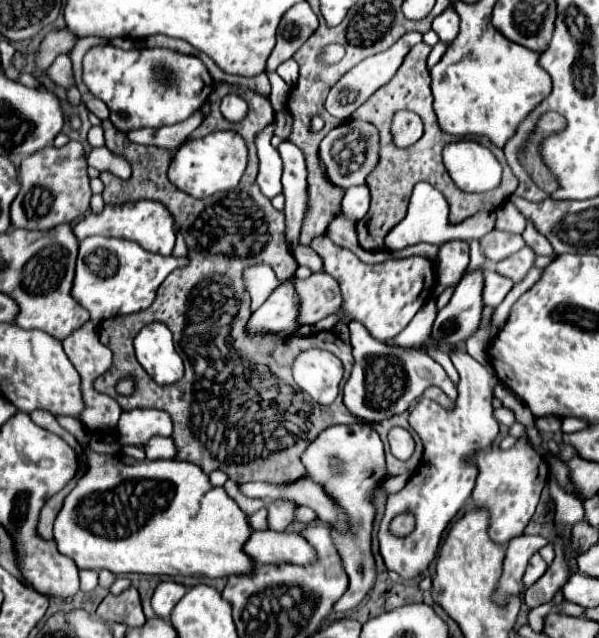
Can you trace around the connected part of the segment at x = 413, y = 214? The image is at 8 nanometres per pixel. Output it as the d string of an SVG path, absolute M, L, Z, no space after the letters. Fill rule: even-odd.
M417 183L415 189L413 189L413 195L411 195L407 217L397 227L393 227L387 233L387 237L385 237L385 249L387 251L399 251L403 247L409 247L409 245L421 242L440 246L450 240L479 240L494 229L495 221L495 211L481 211L473 215L473 219L467 219L465 223L452 225L449 223L449 205L447 205L445 197L437 189L433 189L429 183Z

